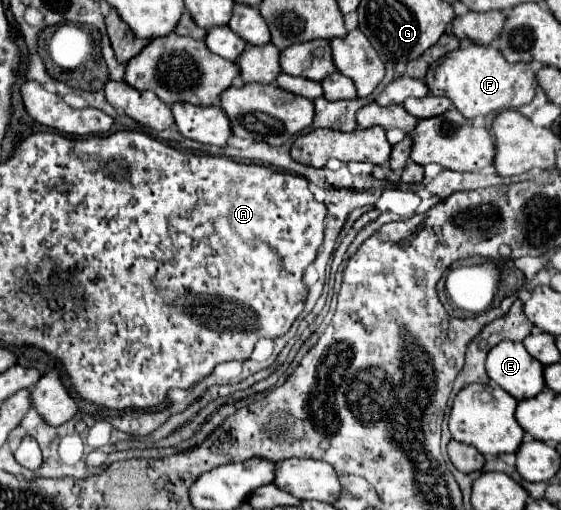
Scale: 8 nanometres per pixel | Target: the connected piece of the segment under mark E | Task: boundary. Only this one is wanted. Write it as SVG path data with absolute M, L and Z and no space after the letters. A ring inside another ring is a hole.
M503 341L489 351L487 373L517 401L535 397L545 387L543 365L515 341Z

